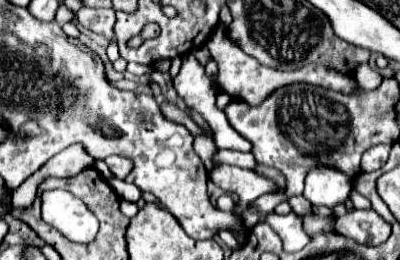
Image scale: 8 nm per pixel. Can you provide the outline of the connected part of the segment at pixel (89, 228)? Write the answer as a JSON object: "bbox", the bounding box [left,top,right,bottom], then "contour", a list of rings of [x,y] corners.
{"bbox":[41,189,98,243],"contour":[[[54,189],[43,193],[41,216],[71,241],[88,243],[98,233],[98,219],[88,213],[82,201],[76,201],[76,197],[66,190]]]}

